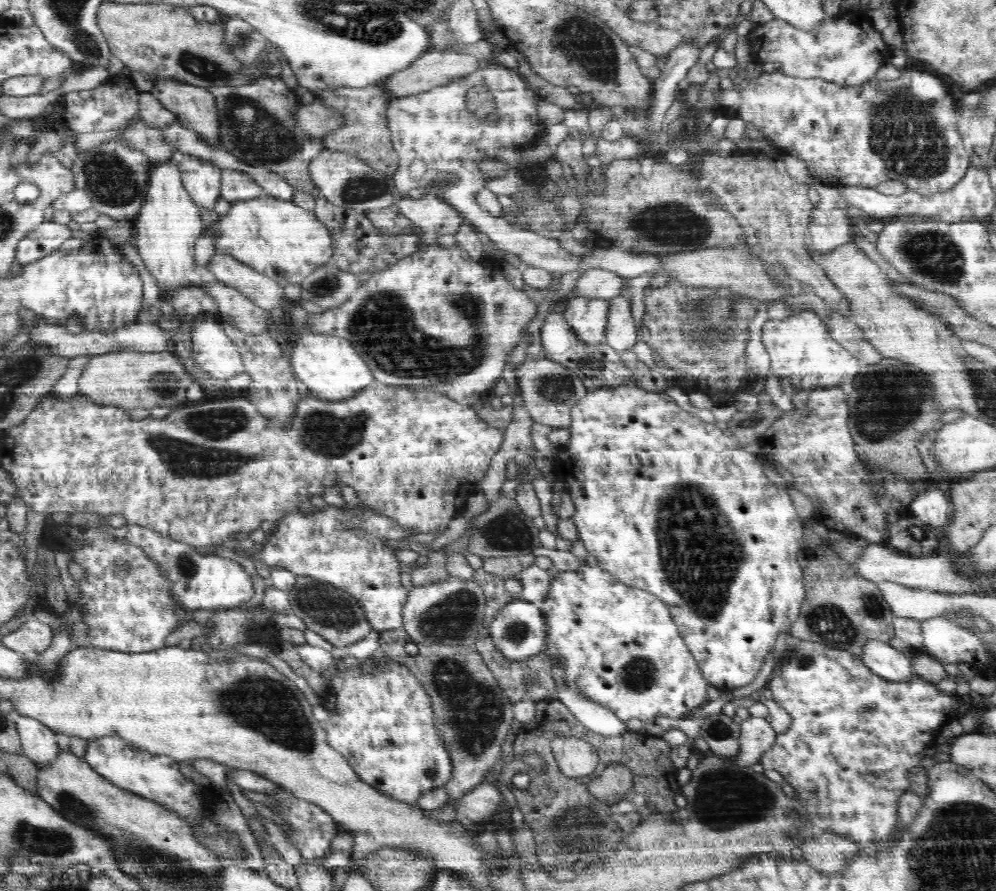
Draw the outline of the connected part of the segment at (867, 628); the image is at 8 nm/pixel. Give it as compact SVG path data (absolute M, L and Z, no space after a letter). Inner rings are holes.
M828 550L827 556L814 556L803 568L806 583L805 602L800 616L792 624L789 633L794 640L823 644L826 647L848 651L861 658L864 643L868 639L887 642L894 636L894 613L884 600L877 584L856 575L851 564Z

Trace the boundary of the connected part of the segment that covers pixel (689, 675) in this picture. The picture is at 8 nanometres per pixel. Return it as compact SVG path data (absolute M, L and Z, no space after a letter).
M583 563L578 570L560 572L553 579L548 596L538 604L546 623L544 653L548 652L551 664L560 661L566 669L566 687L582 693L628 722L631 718L648 721L656 716L685 718L708 702L708 683L700 672L684 639L680 636L668 607L650 592L628 587L599 566Z

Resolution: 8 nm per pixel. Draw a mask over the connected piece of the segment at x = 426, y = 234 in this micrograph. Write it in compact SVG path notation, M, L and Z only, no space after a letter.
M436 188L423 197L398 195L394 204L422 231L422 245L433 245L442 234L455 234L466 220L450 203L436 196Z

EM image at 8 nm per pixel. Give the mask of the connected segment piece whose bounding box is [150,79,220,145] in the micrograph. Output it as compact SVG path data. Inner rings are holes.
M168 79L158 81L150 93L177 117L178 124L198 133L210 145L220 144L220 120L208 89Z

